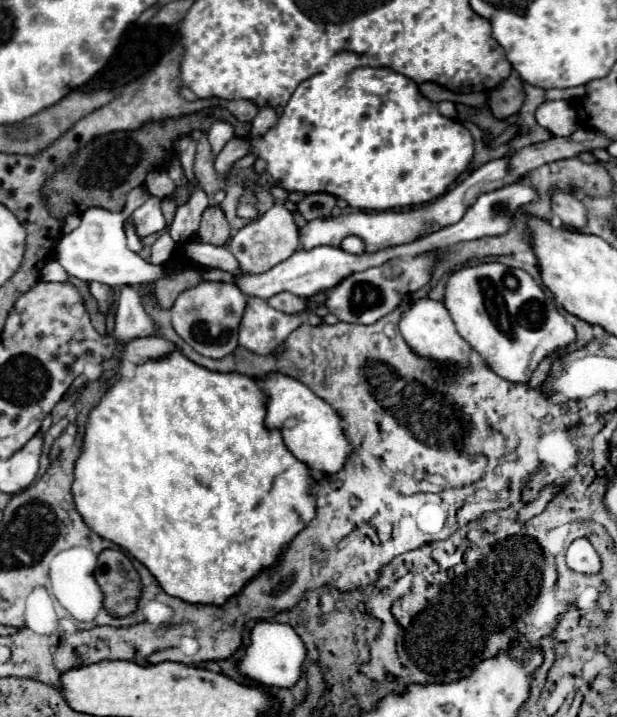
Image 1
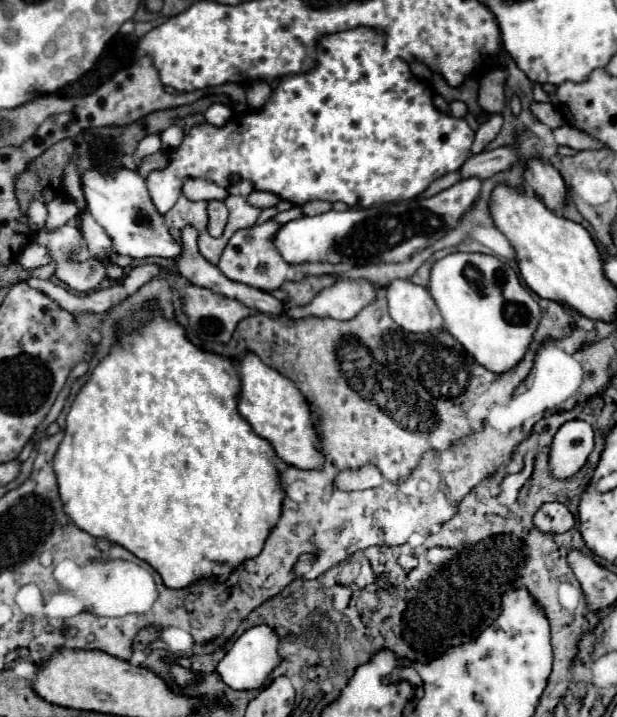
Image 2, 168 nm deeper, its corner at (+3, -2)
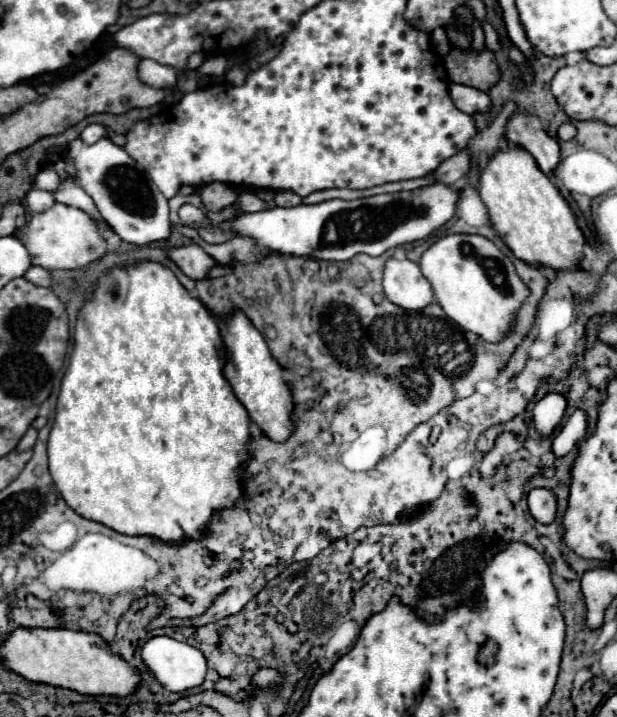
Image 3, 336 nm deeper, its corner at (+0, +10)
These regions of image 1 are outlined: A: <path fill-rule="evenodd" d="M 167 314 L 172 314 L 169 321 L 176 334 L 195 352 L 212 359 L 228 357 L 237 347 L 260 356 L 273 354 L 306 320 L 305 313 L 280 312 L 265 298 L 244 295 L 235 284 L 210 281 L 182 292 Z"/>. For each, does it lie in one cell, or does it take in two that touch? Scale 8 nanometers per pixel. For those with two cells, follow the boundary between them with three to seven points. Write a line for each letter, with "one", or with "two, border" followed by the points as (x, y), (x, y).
A: two, border (247, 296), (237, 332), (237, 343), (239, 346)

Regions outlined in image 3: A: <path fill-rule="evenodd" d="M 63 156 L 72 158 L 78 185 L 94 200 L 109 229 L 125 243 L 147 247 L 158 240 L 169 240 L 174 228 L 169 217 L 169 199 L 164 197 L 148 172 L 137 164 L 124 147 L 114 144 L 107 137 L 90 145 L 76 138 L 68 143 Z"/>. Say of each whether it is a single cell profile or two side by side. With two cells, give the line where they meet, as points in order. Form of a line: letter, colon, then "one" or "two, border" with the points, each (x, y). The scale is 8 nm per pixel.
A: one

